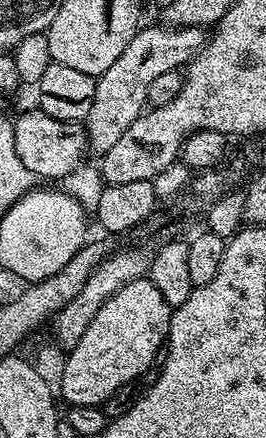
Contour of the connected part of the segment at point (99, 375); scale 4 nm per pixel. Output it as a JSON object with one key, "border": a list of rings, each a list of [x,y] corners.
{"border":[[[147,277],[130,281],[122,289],[118,289],[118,293],[106,300],[98,313],[94,313],[94,321],[90,321],[86,333],[82,333],[82,341],[78,341],[78,345],[67,352],[65,359],[68,360],[60,375],[60,391],[64,394],[65,404],[73,407],[98,407],[115,391],[122,389],[122,385],[137,382],[147,367],[157,362],[156,354],[159,351],[161,354],[165,346],[173,310],[166,297],[162,297],[158,285],[154,285]]]}

